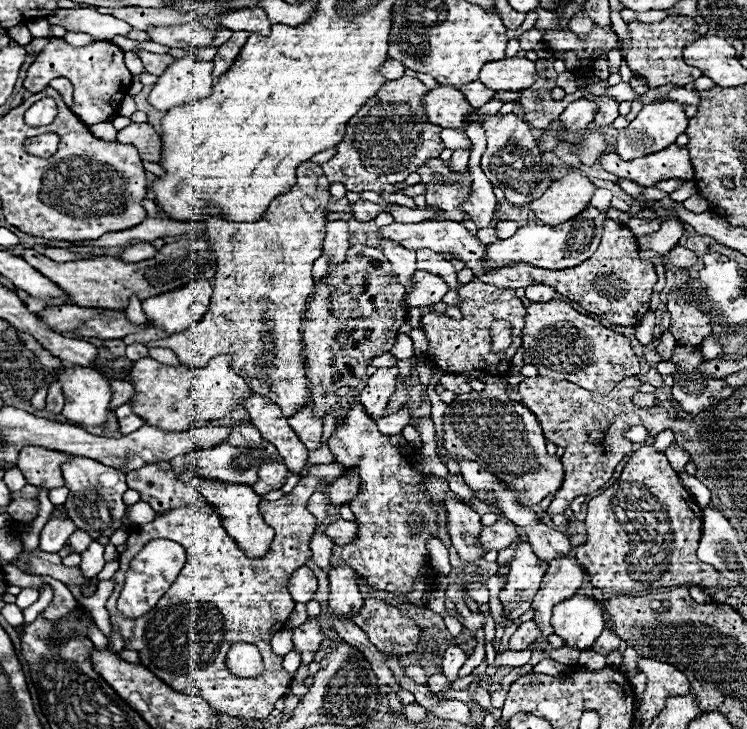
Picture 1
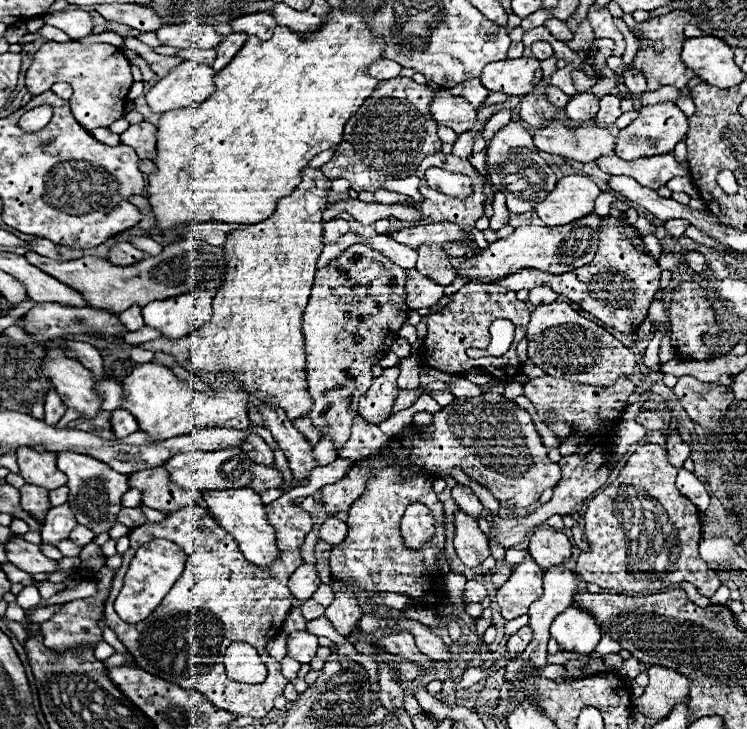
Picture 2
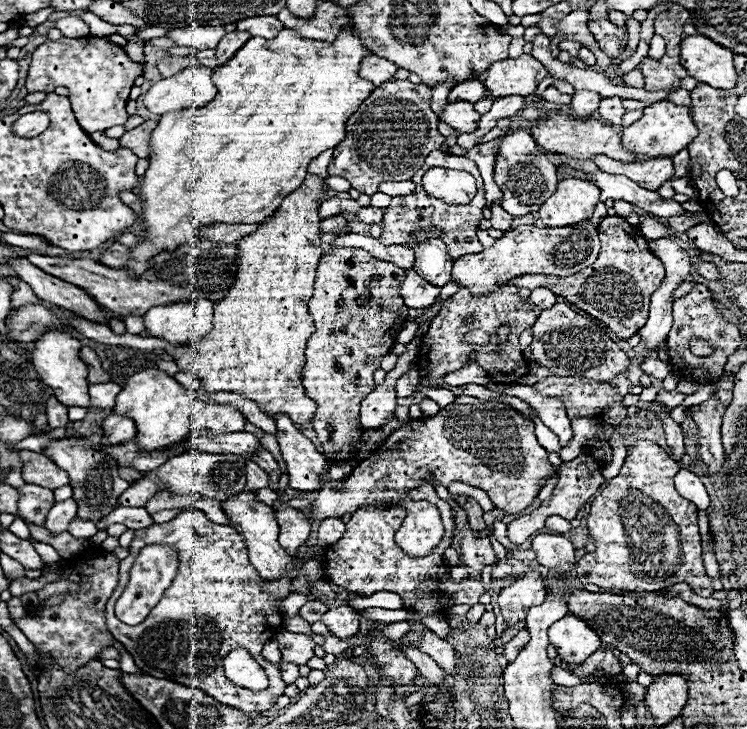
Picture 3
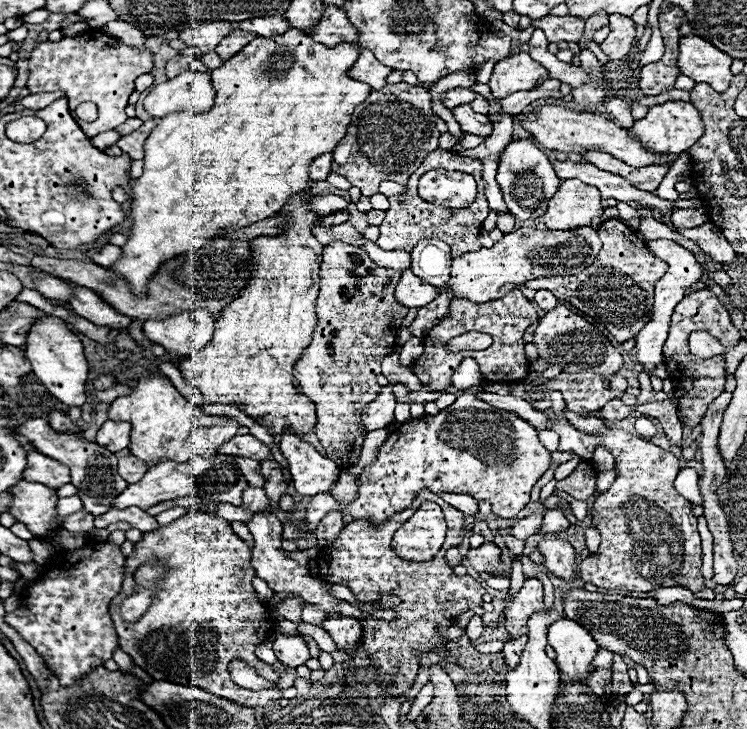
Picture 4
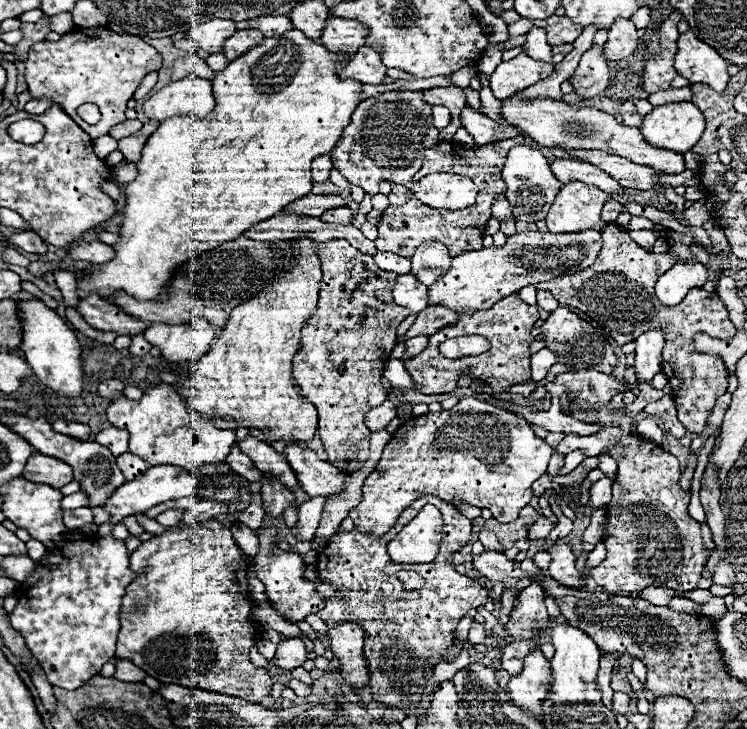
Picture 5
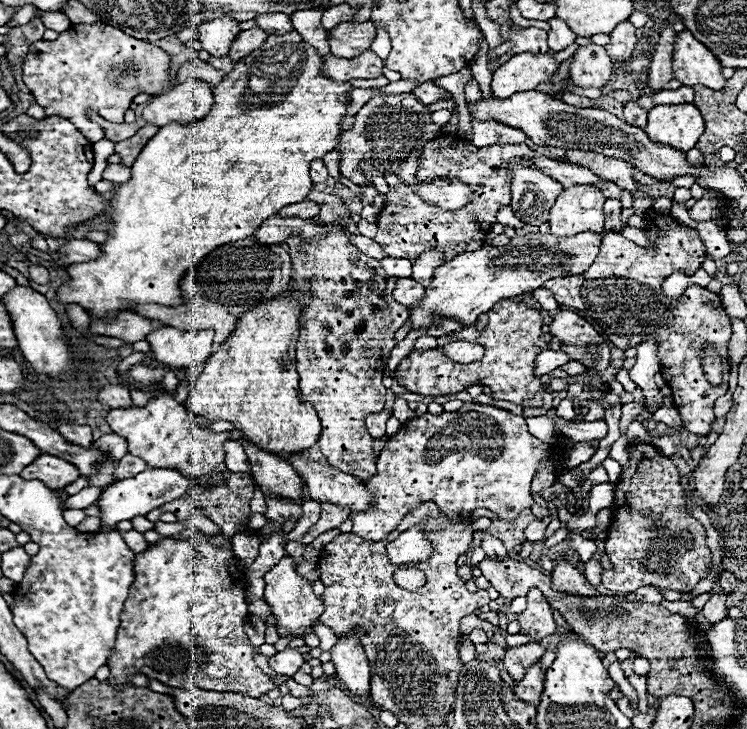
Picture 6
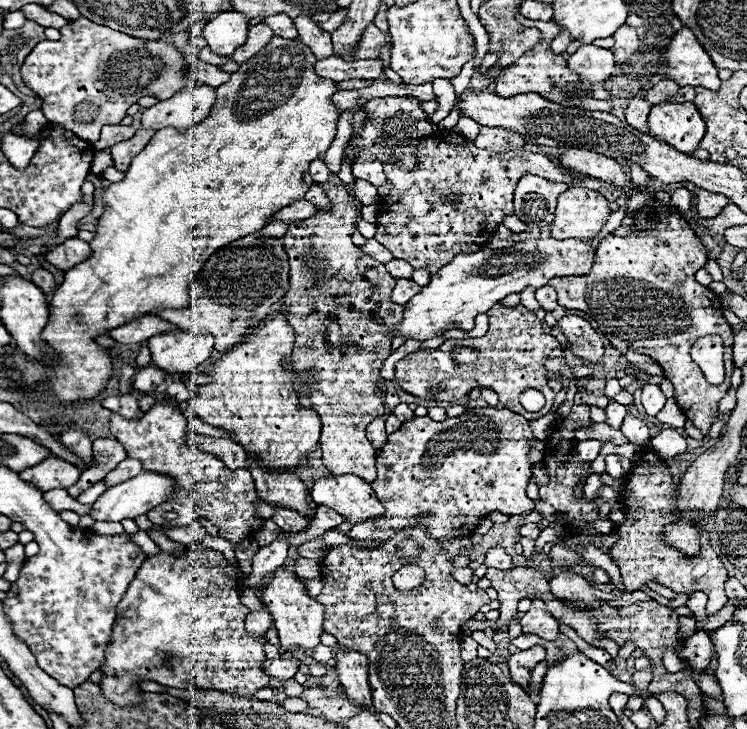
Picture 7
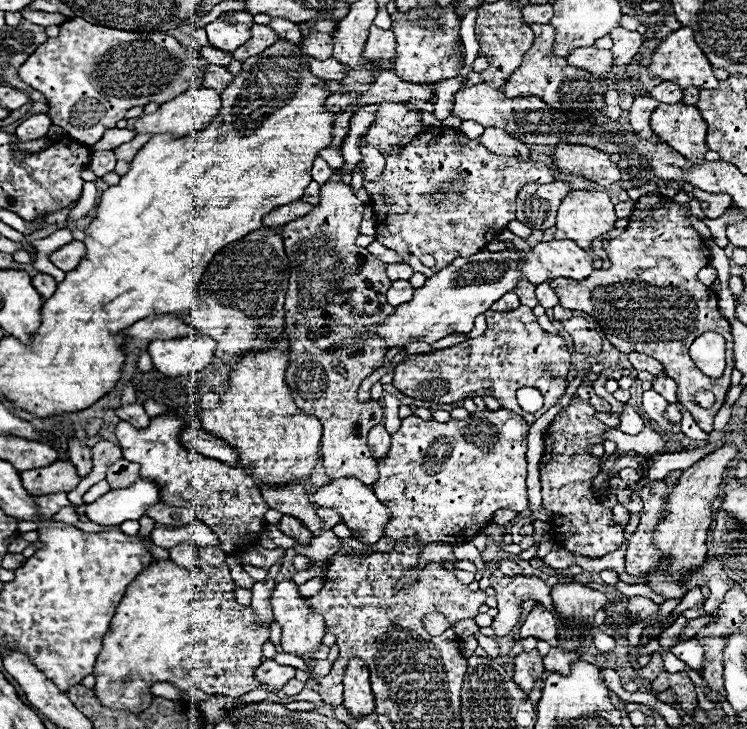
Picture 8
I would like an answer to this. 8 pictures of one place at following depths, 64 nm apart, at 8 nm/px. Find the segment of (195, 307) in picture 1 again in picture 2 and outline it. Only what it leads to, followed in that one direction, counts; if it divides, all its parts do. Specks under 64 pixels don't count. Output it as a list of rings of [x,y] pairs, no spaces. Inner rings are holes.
[[[190,292],[168,300],[156,300],[142,308],[146,326],[158,330],[164,338],[186,338],[212,318],[210,292]]]

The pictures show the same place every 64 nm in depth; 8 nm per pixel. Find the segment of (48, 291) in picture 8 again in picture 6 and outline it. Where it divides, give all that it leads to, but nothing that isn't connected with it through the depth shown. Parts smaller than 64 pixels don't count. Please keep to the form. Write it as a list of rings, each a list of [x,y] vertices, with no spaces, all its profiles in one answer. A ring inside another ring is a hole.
[[[30,266],[30,278],[32,278],[32,282],[36,282],[36,284],[48,284],[48,282],[50,282],[50,274],[48,274],[48,270],[42,268],[42,266]]]

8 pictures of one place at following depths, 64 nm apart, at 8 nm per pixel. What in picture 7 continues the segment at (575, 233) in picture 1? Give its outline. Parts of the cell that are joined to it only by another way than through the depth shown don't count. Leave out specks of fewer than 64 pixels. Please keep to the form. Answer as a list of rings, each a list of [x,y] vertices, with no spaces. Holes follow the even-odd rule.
[[[540,238],[540,240],[526,240],[526,242],[516,242],[510,248],[502,248],[502,250],[490,250],[490,248],[482,248],[474,254],[458,254],[452,262],[448,262],[446,266],[442,266],[442,270],[438,270],[436,274],[432,274],[430,284],[426,284],[406,306],[404,306],[404,316],[402,322],[392,328],[392,336],[404,336],[404,340],[414,338],[414,340],[430,340],[442,334],[442,330],[472,330],[474,328],[474,318],[478,314],[488,312],[496,302],[500,302],[504,296],[512,294],[512,292],[522,292],[526,286],[532,288],[540,288],[544,286],[550,278],[556,276],[584,276],[592,270],[594,264],[594,248],[592,244],[584,244],[578,238],[570,238],[570,240],[556,240],[556,238]]]

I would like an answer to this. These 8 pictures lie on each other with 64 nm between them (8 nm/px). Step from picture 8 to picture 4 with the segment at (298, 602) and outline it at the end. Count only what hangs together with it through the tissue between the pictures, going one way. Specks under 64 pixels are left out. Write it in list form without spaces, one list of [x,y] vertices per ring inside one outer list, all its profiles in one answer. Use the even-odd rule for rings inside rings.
[[[260,512],[248,522],[250,534],[254,536],[254,550],[252,550],[252,568],[256,576],[264,580],[278,600],[288,598],[302,598],[304,606],[318,606],[320,610],[352,610],[346,600],[338,600],[328,594],[326,582],[314,580],[308,574],[308,552],[286,552],[282,550],[282,522],[272,512]]]

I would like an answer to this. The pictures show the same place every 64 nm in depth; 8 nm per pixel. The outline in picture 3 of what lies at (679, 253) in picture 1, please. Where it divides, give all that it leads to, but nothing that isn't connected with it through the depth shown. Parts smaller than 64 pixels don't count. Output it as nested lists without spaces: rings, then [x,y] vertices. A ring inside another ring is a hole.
[[[698,260],[696,262],[696,270],[698,270],[700,276],[710,278],[710,280],[720,280],[720,276],[722,276],[716,264],[710,264],[710,262],[704,262],[704,260]]]

